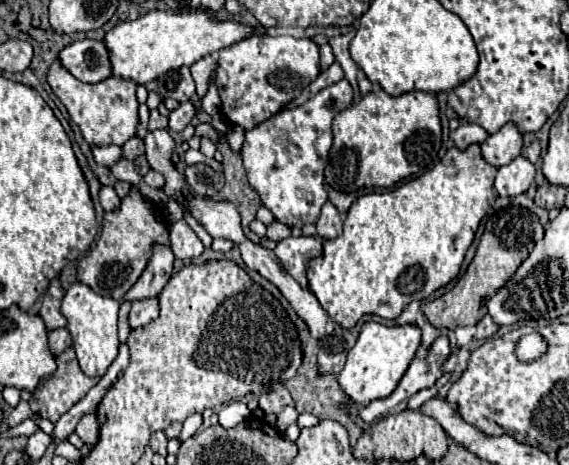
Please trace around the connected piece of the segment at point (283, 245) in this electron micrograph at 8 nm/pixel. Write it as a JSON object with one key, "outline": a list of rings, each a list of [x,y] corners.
{"outline":[[[288,237],[276,245],[274,253],[282,267],[308,289],[306,259],[310,259],[310,255],[322,255],[322,241],[318,237]]]}

